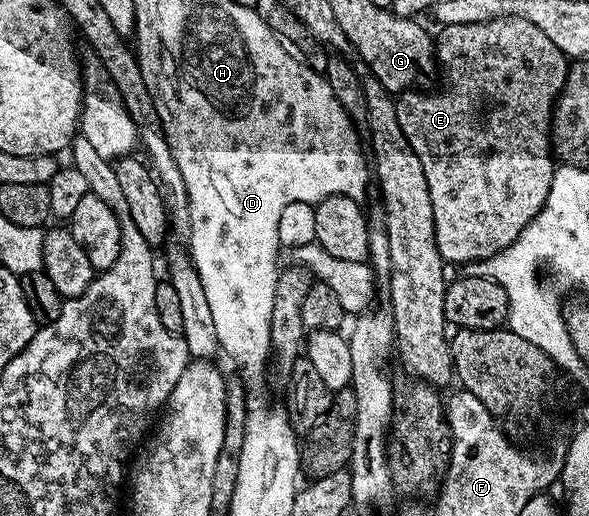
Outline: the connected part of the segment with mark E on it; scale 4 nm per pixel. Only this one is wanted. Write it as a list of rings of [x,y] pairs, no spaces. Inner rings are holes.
[[[498,17],[484,24],[448,25],[443,27],[440,32],[442,33],[437,33],[436,36],[436,60],[441,67],[442,64],[446,67],[444,88],[440,93],[434,92],[428,96],[421,96],[421,91],[418,90],[403,92],[395,99],[394,105],[396,106],[396,118],[400,122],[400,130],[404,131],[405,138],[408,139],[409,145],[416,152],[416,156],[424,168],[428,192],[430,192],[430,200],[432,200],[432,214],[435,216],[436,246],[439,247],[442,259],[447,265],[463,266],[474,260],[484,260],[504,251],[544,206],[556,167],[556,157],[552,151],[554,105],[558,95],[562,93],[566,76],[570,73],[570,64],[568,57],[544,34],[544,31],[540,30],[539,26],[534,26],[532,22],[526,21],[524,17]],[[478,100],[490,100],[490,113],[487,114],[483,124],[473,124]]]

